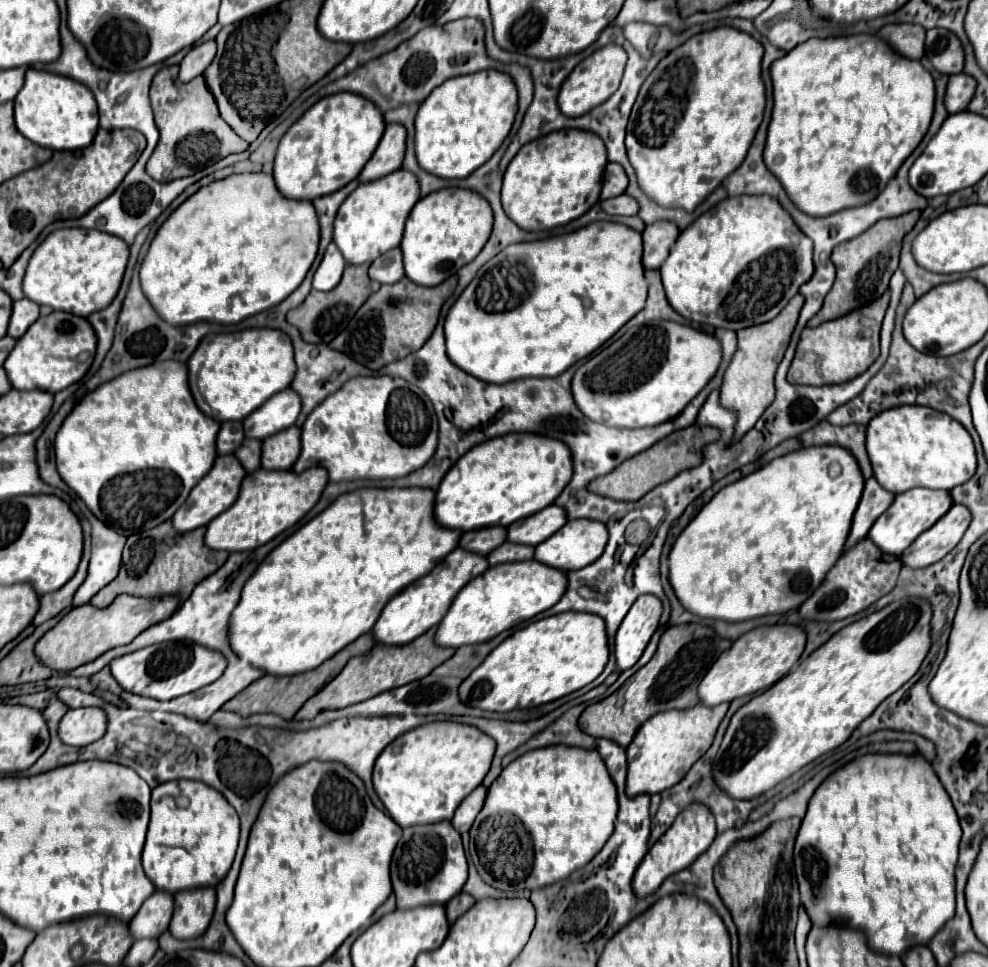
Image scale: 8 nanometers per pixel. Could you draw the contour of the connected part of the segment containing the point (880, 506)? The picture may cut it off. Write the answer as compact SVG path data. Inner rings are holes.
M870 477L866 481L862 499L854 513L852 531L850 531L850 537L848 537L844 549L850 549L858 539L864 539L868 535L870 527L874 525L874 521L892 505L892 501L894 501L894 495L890 491L884 491L884 487L880 487L880 483L876 483L876 479Z

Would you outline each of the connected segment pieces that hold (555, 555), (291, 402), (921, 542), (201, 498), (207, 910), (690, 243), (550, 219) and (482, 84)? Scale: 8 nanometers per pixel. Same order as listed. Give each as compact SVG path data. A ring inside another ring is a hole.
M574 519L576 523L584 525L564 525L544 543L536 545L534 559L562 569L574 571L594 563L608 543L608 529L600 521L588 519Z
M290 387L272 395L262 407L258 407L248 419L244 419L246 437L264 439L282 429L288 429L296 423L298 413L302 409L302 401Z
M954 505L952 511L948 511L948 515L944 515L936 527L932 527L932 531L924 531L924 535L920 535L920 539L916 539L916 543L904 551L900 557L902 563L908 567L928 567L940 561L958 545L970 521L970 511L964 505Z
M220 455L214 461L214 467L210 469L210 473L192 489L186 503L174 513L174 517L172 517L174 529L184 533L184 531L192 531L196 527L208 525L214 517L218 517L222 511L226 511L236 501L244 475L246 475L246 471L244 471L244 467L240 467L240 461L236 459L236 455Z
M208 887L208 891L184 891L184 895L176 895L170 933L176 939L200 937L208 929L214 905L216 905L214 887Z
M738 195L728 197L708 209L688 225L674 243L668 259L660 267L662 283L670 305L686 319L700 325L724 327L740 331L744 327L760 325L774 319L788 301L798 293L814 273L812 239L808 239L794 223L794 219L770 195Z
M562 129L526 143L504 173L502 207L526 231L544 231L566 225L584 215L600 199L606 167L606 147L600 137L580 129Z
M480 71L476 75L464 75L448 79L444 87L436 87L432 95L422 103L416 115L416 157L422 169L444 179L462 179L486 163L496 149L508 137L518 111L518 93L512 77L500 71Z

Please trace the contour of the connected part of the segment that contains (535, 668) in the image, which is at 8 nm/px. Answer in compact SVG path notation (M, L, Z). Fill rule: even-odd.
M566 611L528 623L506 637L460 685L466 705L486 711L536 707L592 683L608 663L604 619L592 613Z

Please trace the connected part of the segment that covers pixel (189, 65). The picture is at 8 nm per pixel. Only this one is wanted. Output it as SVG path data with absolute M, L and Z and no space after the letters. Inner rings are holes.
M204 41L188 51L188 55L180 63L180 81L186 83L194 79L196 75L202 75L204 69L212 63L216 55L216 43L214 41Z

